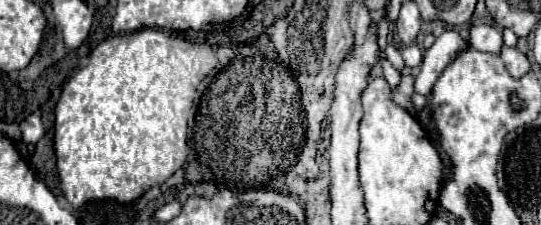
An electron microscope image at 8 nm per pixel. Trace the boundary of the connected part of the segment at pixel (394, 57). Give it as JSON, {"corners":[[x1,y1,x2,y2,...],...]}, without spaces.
{"corners":[[388,43,388,45,386,45,384,53,386,53,386,59,392,63,392,67,394,67,394,69,398,69,398,71,402,71,402,69,404,69,404,61,402,61,402,55,398,53,398,49,396,49,392,43]]}

